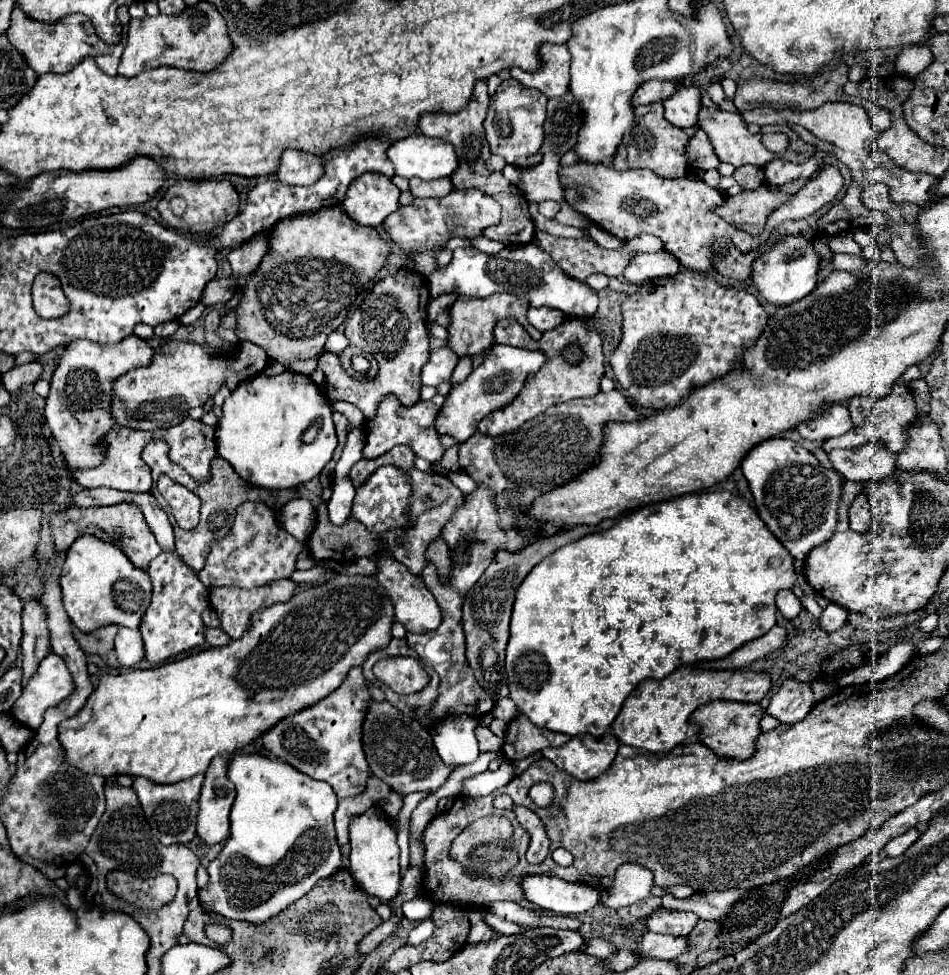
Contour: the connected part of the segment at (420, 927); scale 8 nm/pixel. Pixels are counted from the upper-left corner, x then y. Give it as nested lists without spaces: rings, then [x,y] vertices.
[[[431,918],[421,921],[410,933],[408,937],[408,944],[417,946],[424,942],[433,934],[434,923]]]

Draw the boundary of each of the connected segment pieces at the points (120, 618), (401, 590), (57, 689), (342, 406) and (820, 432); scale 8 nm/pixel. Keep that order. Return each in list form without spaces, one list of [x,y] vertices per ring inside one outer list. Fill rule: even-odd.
[[[93,536],[77,538],[67,550],[61,572],[61,592],[63,606],[71,622],[81,628],[81,632],[93,632],[101,626],[115,624],[136,629],[140,626],[145,610],[151,602],[151,580],[149,576],[135,568],[129,558],[115,544],[103,542]],[[119,592],[119,604],[115,594]]]
[[[381,556],[381,560],[375,560],[375,562],[379,564],[377,580],[381,586],[385,586],[387,594],[391,596],[395,606],[395,618],[407,628],[407,632],[423,634],[429,630],[437,630],[441,624],[441,610],[433,594],[425,586],[425,582],[419,576],[411,574],[403,564],[397,564],[397,560],[389,560],[387,556]]]
[[[49,652],[39,662],[37,674],[31,676],[29,682],[23,686],[23,692],[9,710],[9,714],[17,724],[37,730],[41,726],[43,712],[49,706],[65,700],[69,692],[73,692],[73,680],[69,676],[69,670],[61,656]]]
[[[335,401],[331,404],[334,411],[342,413],[350,422],[350,426],[360,427],[364,422],[363,413],[353,404],[345,401]]]
[[[833,404],[815,420],[797,426],[799,434],[807,440],[829,440],[845,434],[849,428],[851,428],[849,410],[843,404]]]

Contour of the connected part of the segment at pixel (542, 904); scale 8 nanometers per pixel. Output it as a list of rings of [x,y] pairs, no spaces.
[[[531,874],[521,878],[525,900],[553,914],[583,914],[599,902],[599,892],[581,882],[565,882],[551,874]]]

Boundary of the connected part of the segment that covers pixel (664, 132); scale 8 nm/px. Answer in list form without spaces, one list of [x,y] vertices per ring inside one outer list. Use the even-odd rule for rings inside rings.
[[[649,104],[649,112],[643,114],[637,120],[637,132],[633,132],[631,136],[625,136],[617,148],[617,156],[613,156],[611,164],[617,170],[629,170],[629,168],[649,168],[653,172],[659,172],[659,176],[665,178],[681,178],[687,174],[689,164],[687,164],[687,156],[685,156],[685,144],[687,144],[689,136],[669,124],[663,118],[663,104]]]

